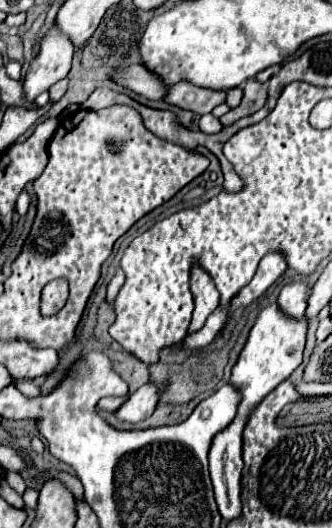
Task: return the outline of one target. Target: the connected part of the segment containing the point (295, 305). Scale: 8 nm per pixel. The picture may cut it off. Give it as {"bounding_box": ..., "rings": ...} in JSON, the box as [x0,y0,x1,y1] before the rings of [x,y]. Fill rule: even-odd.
{"bounding_box":[279,283,309,319],"rings":[[[287,283],[279,295],[279,307],[287,315],[301,319],[307,309],[307,299],[309,299],[307,291],[309,291],[307,283]]]}

